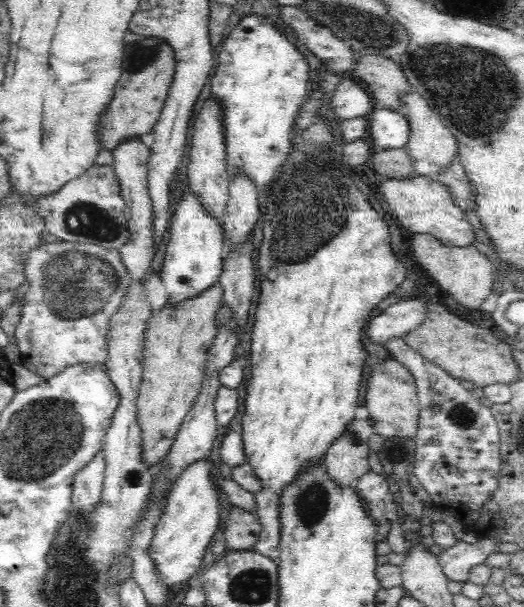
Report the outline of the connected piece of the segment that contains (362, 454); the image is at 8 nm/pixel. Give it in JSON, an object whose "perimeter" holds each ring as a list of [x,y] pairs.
{"perimeter":[[[355,419],[347,433],[337,439],[324,459],[325,477],[337,489],[352,487],[354,481],[369,467],[367,445],[373,433],[366,419]]]}

